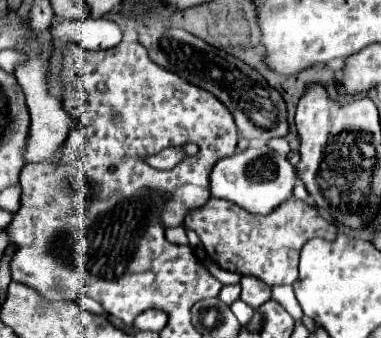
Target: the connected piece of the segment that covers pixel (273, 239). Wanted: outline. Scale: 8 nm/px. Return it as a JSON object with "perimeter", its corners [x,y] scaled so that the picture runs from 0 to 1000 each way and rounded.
{"perimeter":[[[551,586],[525,621],[499,627],[483,645],[483,669],[520,692],[541,746],[577,781],[577,793],[635,817],[672,817],[709,846],[766,840],[777,828],[782,757],[808,710],[829,698],[850,710],[882,704],[882,669],[829,615],[777,586],[761,586],[698,639],[656,633],[588,586]]]}

